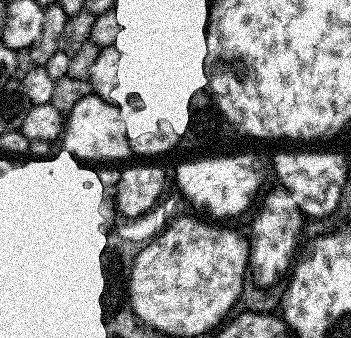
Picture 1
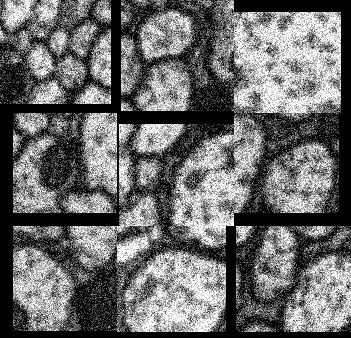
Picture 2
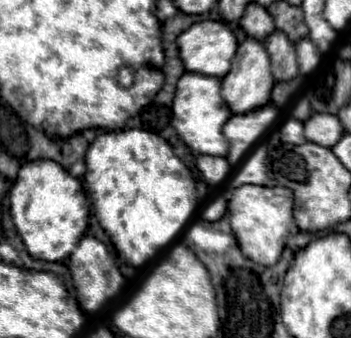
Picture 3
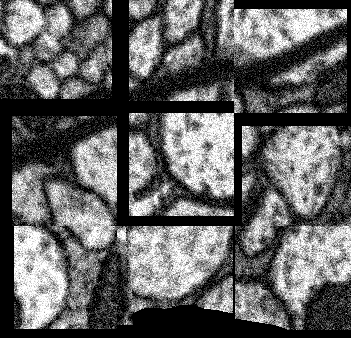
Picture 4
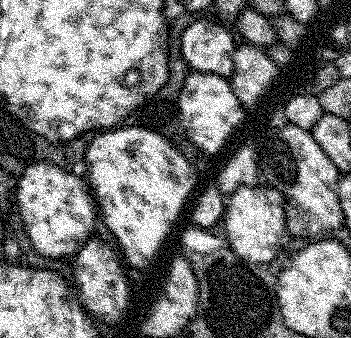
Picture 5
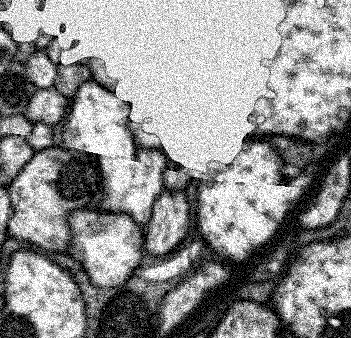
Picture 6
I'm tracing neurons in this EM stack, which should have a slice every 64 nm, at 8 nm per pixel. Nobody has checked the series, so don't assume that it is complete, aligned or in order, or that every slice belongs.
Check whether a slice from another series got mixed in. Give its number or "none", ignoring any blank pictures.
none

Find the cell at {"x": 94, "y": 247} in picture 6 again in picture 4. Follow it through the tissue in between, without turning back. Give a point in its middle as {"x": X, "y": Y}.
{"x": 82, "y": 217}

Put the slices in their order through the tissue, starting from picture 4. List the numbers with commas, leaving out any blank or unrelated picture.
4, 1, 6, 3, 5, 2

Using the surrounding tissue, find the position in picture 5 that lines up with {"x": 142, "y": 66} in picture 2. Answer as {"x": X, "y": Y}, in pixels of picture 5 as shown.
{"x": 233, "y": 85}

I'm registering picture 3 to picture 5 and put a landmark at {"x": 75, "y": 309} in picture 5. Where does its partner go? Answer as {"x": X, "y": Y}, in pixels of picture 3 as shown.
{"x": 74, "y": 312}

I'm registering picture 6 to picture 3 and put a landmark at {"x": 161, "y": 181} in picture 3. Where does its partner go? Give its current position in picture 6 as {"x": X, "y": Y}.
{"x": 226, "y": 192}

